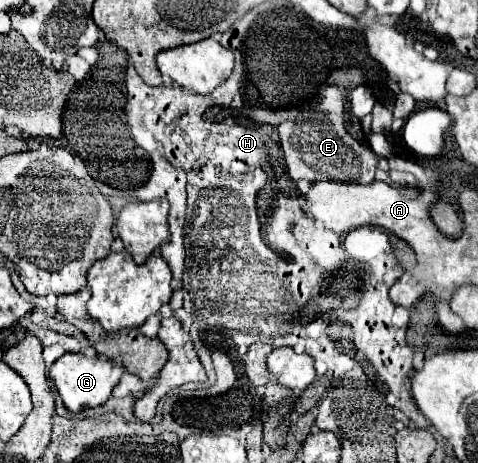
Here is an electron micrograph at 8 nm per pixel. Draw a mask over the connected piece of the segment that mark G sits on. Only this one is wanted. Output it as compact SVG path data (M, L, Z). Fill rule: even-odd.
M64 353L50 367L50 379L54 381L54 385L62 397L62 403L72 413L104 405L108 401L112 389L118 385L122 373L124 373L124 367L116 365L110 359L102 359L102 357L86 359L80 353Z

